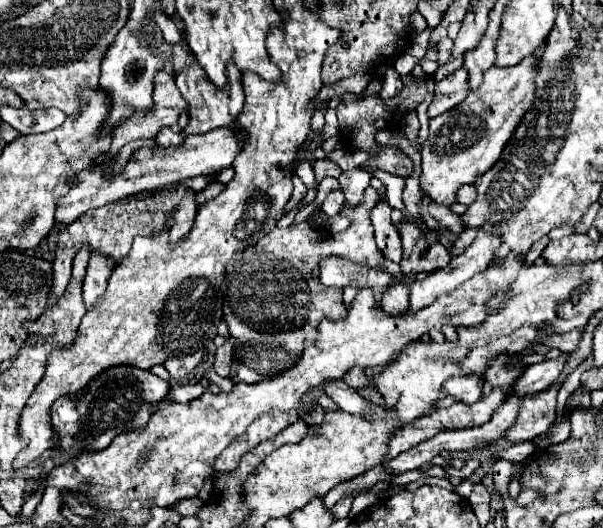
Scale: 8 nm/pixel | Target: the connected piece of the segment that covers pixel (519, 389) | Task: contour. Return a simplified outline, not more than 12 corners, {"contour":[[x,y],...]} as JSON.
{"contour":[[556,360],[528,366],[514,380],[512,394],[526,396],[548,388],[564,366]]}

